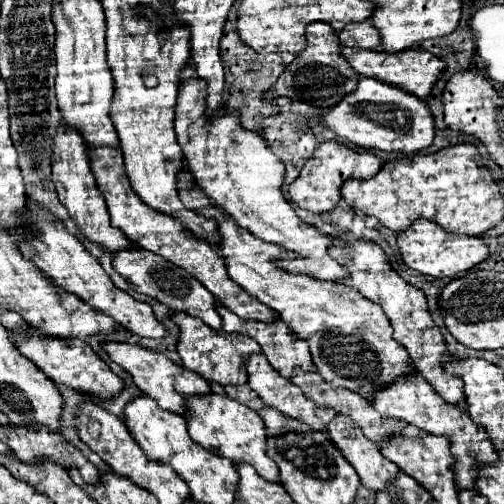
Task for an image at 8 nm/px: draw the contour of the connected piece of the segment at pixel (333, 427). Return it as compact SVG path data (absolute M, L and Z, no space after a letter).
M337 414L337 418L329 422L327 432L369 490L383 490L387 482L397 476L399 468L381 454L375 442L363 436L361 428L351 418Z

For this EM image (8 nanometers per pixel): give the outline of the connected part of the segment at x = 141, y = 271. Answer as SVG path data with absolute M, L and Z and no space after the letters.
M127 248L127 250L119 250L113 254L113 268L127 278L133 288L141 294L147 294L155 300L159 300L161 304L165 304L169 310L181 310L187 312L199 320L203 320L207 326L211 326L213 330L221 328L221 316L217 314L217 304L215 304L215 296L199 282L195 280L189 272L181 270L179 266L171 264L169 260L165 260L163 256L157 256L153 252L147 252L143 248Z

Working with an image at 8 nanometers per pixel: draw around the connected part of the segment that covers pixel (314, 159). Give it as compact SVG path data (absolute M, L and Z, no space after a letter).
M325 140L315 148L313 156L305 162L299 178L289 186L291 200L297 206L307 208L317 214L329 212L341 200L341 186L345 180L349 180L349 178L371 179L381 170L381 166L383 166L381 158L377 158L369 150L357 150L357 148L351 148L351 146L341 144L337 140Z

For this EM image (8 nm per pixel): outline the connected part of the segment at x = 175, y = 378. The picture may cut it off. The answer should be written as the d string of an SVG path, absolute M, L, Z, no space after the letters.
M105 342L103 350L109 354L109 358L115 364L119 364L123 370L127 370L133 376L135 386L143 394L157 400L163 410L171 410L171 412L185 416L185 396L183 394L207 394L207 392L211 392L205 378L201 378L199 374L195 374L183 366L177 366L161 352L143 348L139 344L123 344L123 342Z

